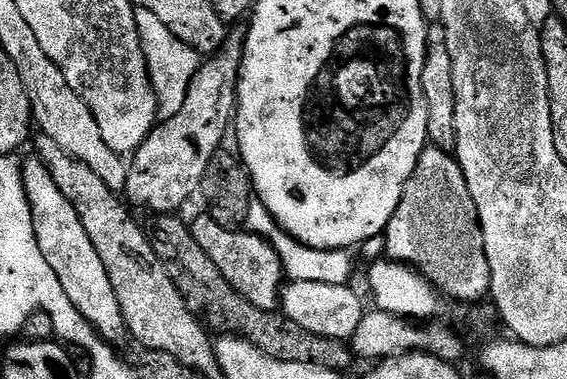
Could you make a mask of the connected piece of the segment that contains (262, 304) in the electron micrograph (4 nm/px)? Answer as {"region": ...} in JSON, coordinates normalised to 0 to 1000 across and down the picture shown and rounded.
{"region":[[[367,583],[337,591],[339,620],[370,668],[370,678],[392,710],[392,731],[441,794],[441,805],[455,805],[455,815],[471,821],[489,818],[497,799],[497,749],[503,744],[501,704],[494,697],[494,678],[480,649],[459,620],[448,620],[436,604],[411,604],[393,599]]]}

